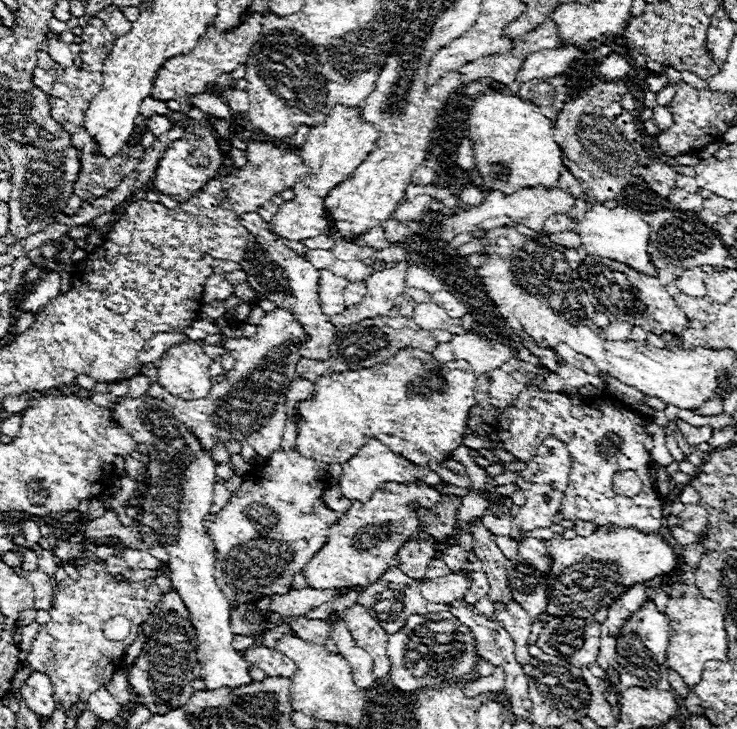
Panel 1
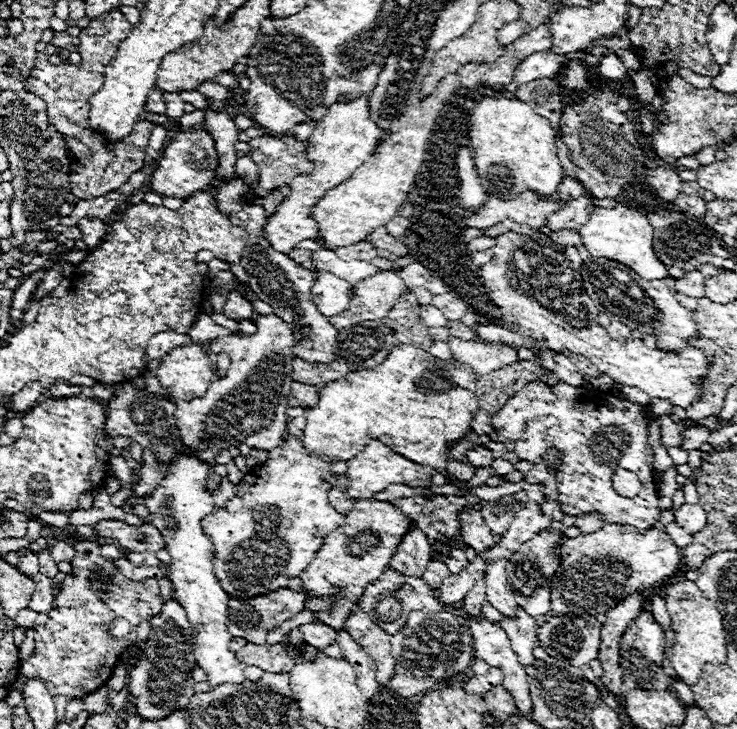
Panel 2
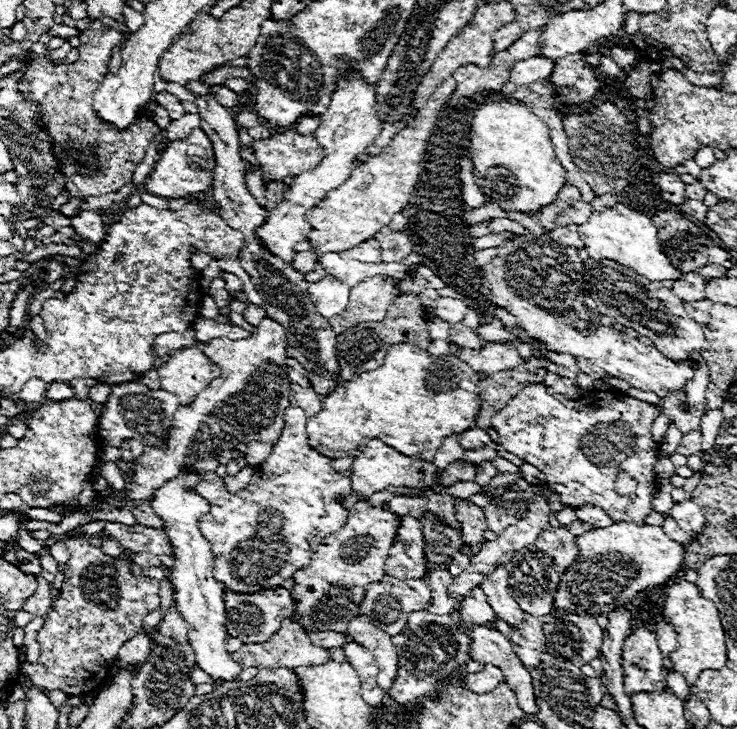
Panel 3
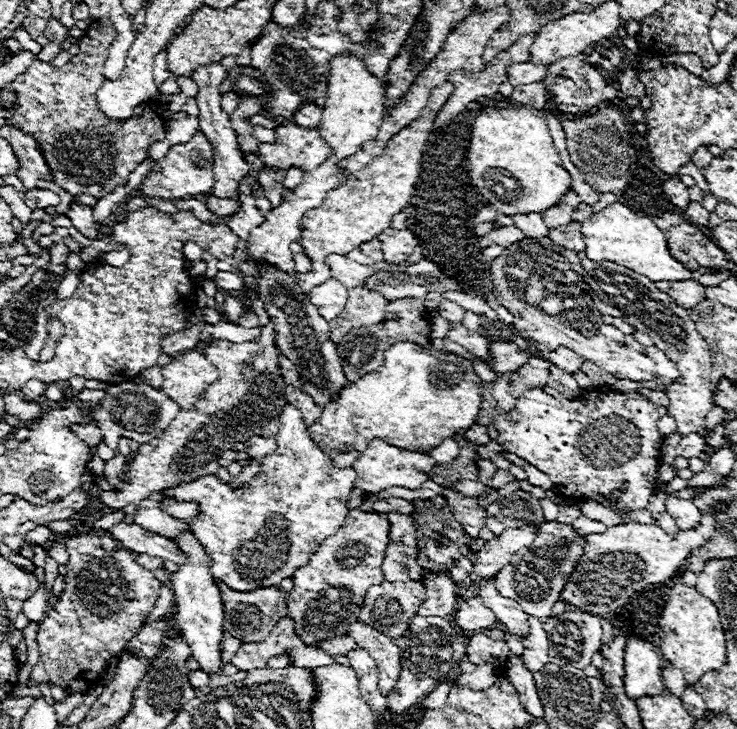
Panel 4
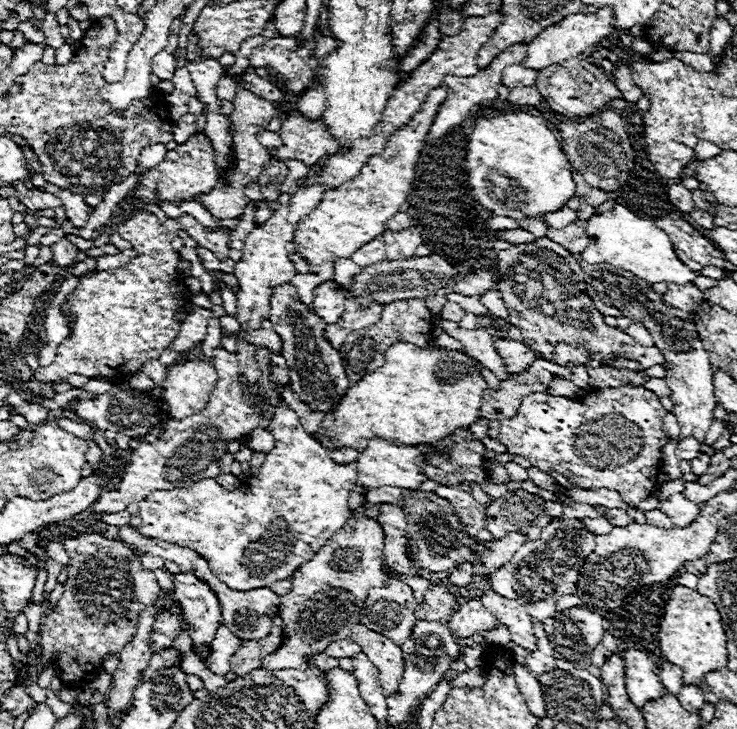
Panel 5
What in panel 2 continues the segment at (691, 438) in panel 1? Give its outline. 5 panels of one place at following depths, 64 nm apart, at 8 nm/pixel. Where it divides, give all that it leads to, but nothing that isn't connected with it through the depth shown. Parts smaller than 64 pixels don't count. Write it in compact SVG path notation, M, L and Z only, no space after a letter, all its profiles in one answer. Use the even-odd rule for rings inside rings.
M704 426L698 428L690 428L690 430L682 430L682 450L690 452L690 450L698 450L702 442L708 442L710 432Z

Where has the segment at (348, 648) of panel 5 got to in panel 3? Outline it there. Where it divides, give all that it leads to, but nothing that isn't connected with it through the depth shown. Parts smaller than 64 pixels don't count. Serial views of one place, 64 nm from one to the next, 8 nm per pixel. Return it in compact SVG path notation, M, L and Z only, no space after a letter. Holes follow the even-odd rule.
M318 632L310 634L310 642L324 650L332 650L332 648L342 648L346 644L346 636L340 632Z

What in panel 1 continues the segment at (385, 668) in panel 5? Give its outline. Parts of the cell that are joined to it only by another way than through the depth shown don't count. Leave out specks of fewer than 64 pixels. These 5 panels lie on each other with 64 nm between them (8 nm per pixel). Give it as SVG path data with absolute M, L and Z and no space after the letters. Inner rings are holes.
M354 604L354 606L346 608L342 612L342 618L344 618L346 626L350 628L350 634L354 636L354 642L372 656L374 676L378 676L378 678L388 676L388 672L392 668L392 662L386 654L388 632L360 604Z

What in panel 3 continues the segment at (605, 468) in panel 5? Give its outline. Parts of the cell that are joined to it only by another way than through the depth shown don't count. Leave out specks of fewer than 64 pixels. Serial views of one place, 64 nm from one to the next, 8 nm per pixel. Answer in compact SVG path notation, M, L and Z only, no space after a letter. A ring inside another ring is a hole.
M530 384L530 386L526 386L518 396L514 396L514 400L510 400L510 404L506 404L506 408L502 408L500 412L496 412L496 414L492 416L492 428L496 428L496 432L498 432L498 436L500 436L500 438L498 438L498 444L500 444L506 452L516 454L516 456L522 458L524 462L536 466L540 472L546 474L546 478L548 478L548 482L550 482L550 488L560 496L560 500L562 500L562 504L564 504L566 508L580 508L580 506L584 506L584 504L592 504L592 506L604 508L604 510L608 512L608 516L610 516L614 522L636 522L636 524L644 524L644 518L652 512L652 498L654 498L654 492L656 492L656 472L654 472L654 464L656 464L656 460L658 460L658 450L660 450L660 448L658 448L658 442L654 442L654 438L652 438L652 424L654 424L656 416L660 416L660 414L662 414L662 410L660 410L658 406L648 404L648 402L642 402L642 400L636 400L636 398L630 398L630 396L624 394L624 392L600 392L600 390L592 390L592 392L588 392L588 394L586 394L584 398L580 398L580 400L564 400L564 402L560 402L560 400L556 400L554 396L550 396L550 394L546 392L546 386L544 386L544 384ZM620 470L624 470L624 472L628 472L630 476L636 478L636 494L634 494L634 498L630 498L630 496L620 496L620 494L614 492L614 482L616 482L616 476L618 476Z

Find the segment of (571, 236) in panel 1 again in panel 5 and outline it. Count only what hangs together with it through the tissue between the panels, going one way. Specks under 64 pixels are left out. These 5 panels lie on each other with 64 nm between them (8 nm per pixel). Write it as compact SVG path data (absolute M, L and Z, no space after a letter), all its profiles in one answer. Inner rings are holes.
M576 220L566 228L548 228L546 230L546 238L550 238L552 242L560 244L562 248L566 248L572 254L582 254L586 250L586 246L594 240L586 234L586 220Z

